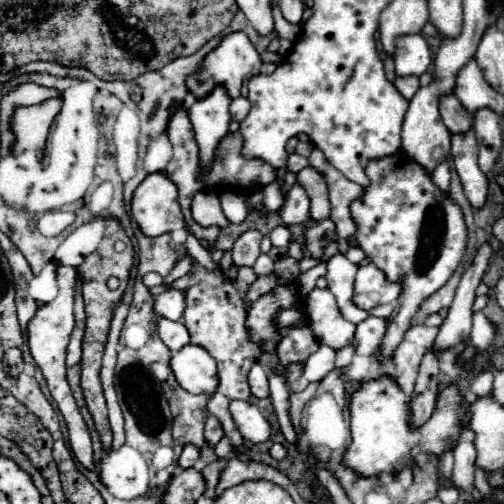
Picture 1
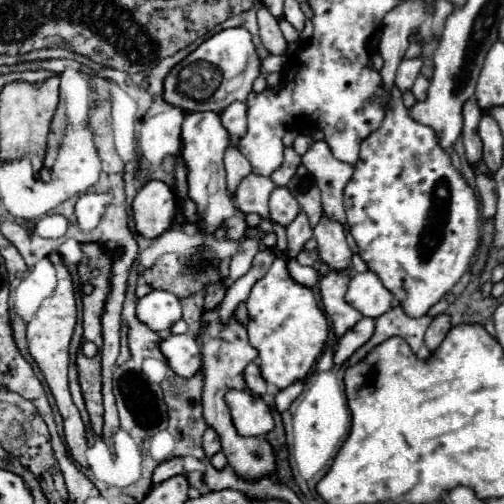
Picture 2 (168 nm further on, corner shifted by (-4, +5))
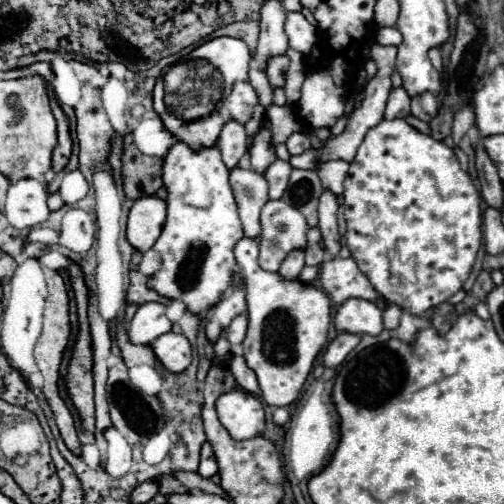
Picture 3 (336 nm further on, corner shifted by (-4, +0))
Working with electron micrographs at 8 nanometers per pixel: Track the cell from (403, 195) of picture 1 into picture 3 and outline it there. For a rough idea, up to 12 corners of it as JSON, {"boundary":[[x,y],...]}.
{"boundary":[[405,119],[345,179],[347,247],[411,315],[463,287],[481,197]]}

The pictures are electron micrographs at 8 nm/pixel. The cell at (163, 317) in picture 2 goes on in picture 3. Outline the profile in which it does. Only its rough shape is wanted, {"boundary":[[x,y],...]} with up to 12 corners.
{"boundary":[[143,303],[129,323],[131,343],[169,333],[163,303]]}

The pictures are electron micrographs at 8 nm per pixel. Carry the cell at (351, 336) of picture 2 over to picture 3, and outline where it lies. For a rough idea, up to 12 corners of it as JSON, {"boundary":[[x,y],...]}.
{"boundary":[[339,333],[323,355],[325,367],[339,367],[361,335]]}

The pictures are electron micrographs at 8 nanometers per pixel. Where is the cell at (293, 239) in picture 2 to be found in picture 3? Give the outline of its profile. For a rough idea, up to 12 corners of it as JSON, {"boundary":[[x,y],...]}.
{"boundary":[[293,249],[281,263],[279,275],[297,279],[305,251]]}

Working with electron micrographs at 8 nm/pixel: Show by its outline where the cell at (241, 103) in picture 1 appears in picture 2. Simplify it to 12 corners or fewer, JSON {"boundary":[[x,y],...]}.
{"boundary":[[229,104],[221,124],[229,132],[231,144],[245,136],[247,106]]}

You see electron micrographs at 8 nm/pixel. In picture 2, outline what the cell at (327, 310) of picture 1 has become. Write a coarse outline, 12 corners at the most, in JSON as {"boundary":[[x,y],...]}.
{"boundary":[[329,270],[319,280],[323,308],[337,336],[361,318],[345,302],[349,270]]}

